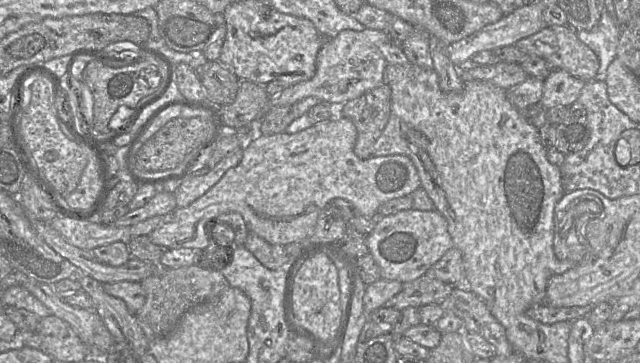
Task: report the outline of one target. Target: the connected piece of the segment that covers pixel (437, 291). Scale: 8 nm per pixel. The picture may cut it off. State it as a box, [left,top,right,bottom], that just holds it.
[384,274,454,311]

